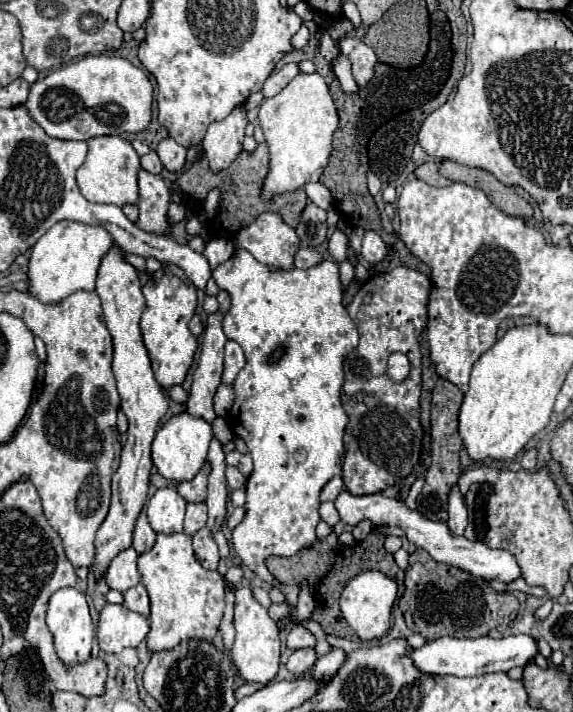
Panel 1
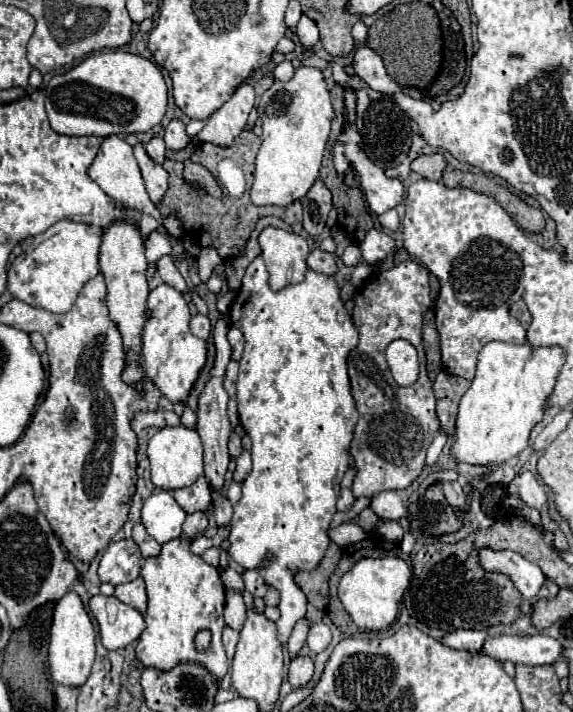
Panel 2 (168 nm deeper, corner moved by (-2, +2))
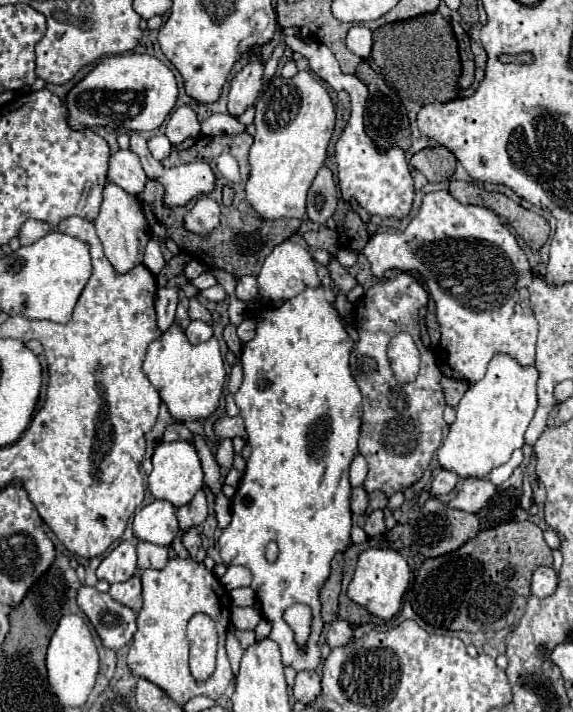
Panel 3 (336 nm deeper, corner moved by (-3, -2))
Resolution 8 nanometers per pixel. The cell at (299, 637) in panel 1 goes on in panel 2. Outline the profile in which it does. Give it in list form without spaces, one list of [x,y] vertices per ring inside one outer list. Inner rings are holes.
[[[319,622],[319,624],[313,624],[313,626],[309,628],[307,644],[309,644],[309,648],[311,648],[313,652],[317,652],[317,654],[323,652],[323,650],[329,646],[329,642],[331,642],[331,630],[329,630],[327,624]]]

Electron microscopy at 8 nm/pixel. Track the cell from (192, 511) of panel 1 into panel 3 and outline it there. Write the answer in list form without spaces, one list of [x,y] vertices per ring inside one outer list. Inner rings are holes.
[[[190,528],[182,534],[182,546],[190,552],[190,558],[198,560],[198,562],[202,562],[204,556],[206,556],[206,550],[202,548],[202,538],[200,536],[202,536],[200,528]]]

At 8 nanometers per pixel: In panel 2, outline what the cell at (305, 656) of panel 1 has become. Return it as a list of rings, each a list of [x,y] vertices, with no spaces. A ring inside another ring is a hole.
[[[297,656],[289,666],[289,682],[293,688],[305,686],[313,676],[313,660],[309,656]]]

